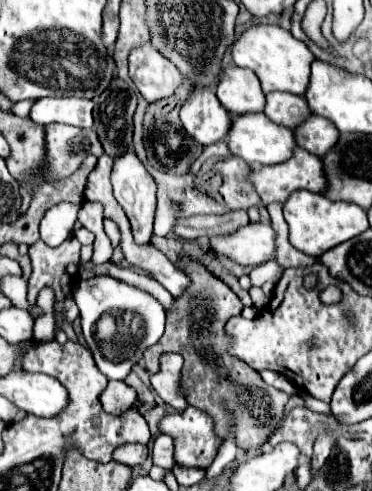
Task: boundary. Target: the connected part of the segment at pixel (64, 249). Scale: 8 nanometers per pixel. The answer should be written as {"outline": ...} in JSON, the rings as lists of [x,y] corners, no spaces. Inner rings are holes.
{"outline":[[[74,237],[66,239],[60,246],[50,248],[46,246],[42,240],[38,240],[36,244],[30,246],[30,260],[32,260],[32,274],[30,274],[30,286],[28,286],[28,304],[32,306],[30,314],[32,318],[40,318],[44,316],[44,310],[38,306],[36,298],[40,294],[42,288],[50,286],[54,290],[54,318],[56,318],[56,332],[62,330],[62,324],[74,324],[74,320],[78,318],[78,306],[74,302],[74,286],[78,282],[78,270],[66,270],[66,268],[78,268],[80,261],[81,244]]]}

